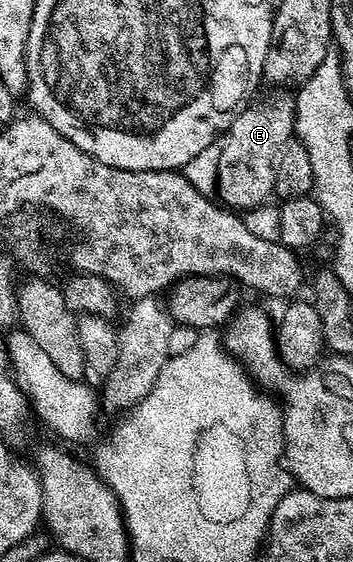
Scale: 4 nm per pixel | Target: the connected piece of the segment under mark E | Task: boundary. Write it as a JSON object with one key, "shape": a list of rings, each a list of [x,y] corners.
{"shape":[[[281,90],[276,94],[278,96],[262,104],[253,102],[246,106],[220,141],[215,196],[226,209],[257,208],[273,196],[277,156],[294,139],[293,123],[297,113],[296,99],[288,91]]]}

